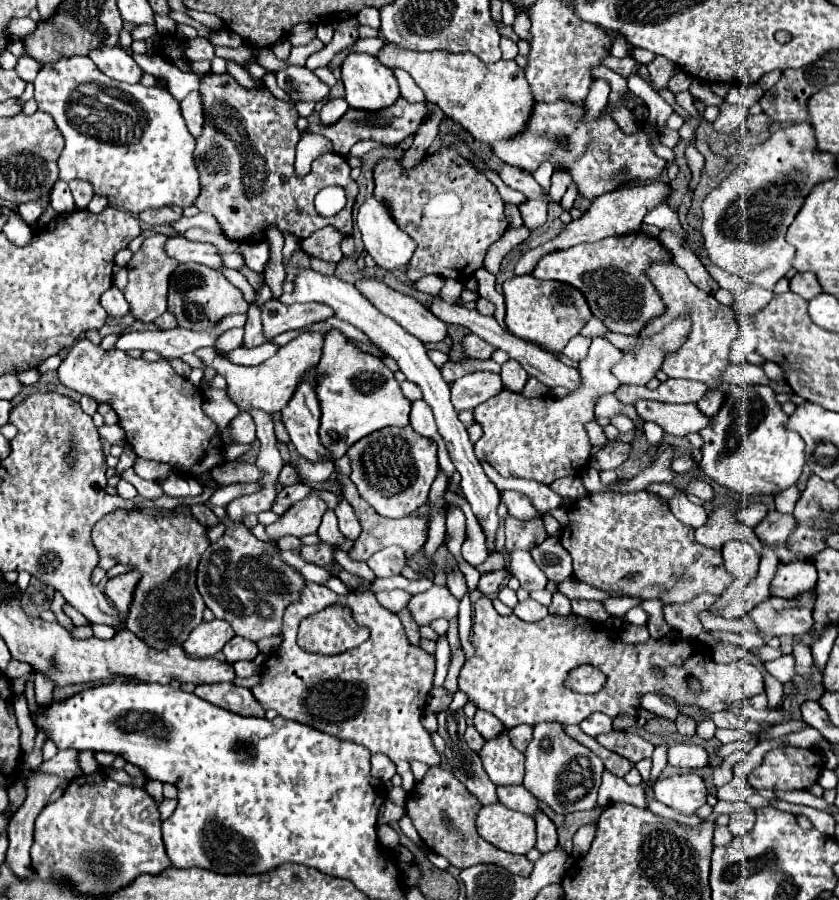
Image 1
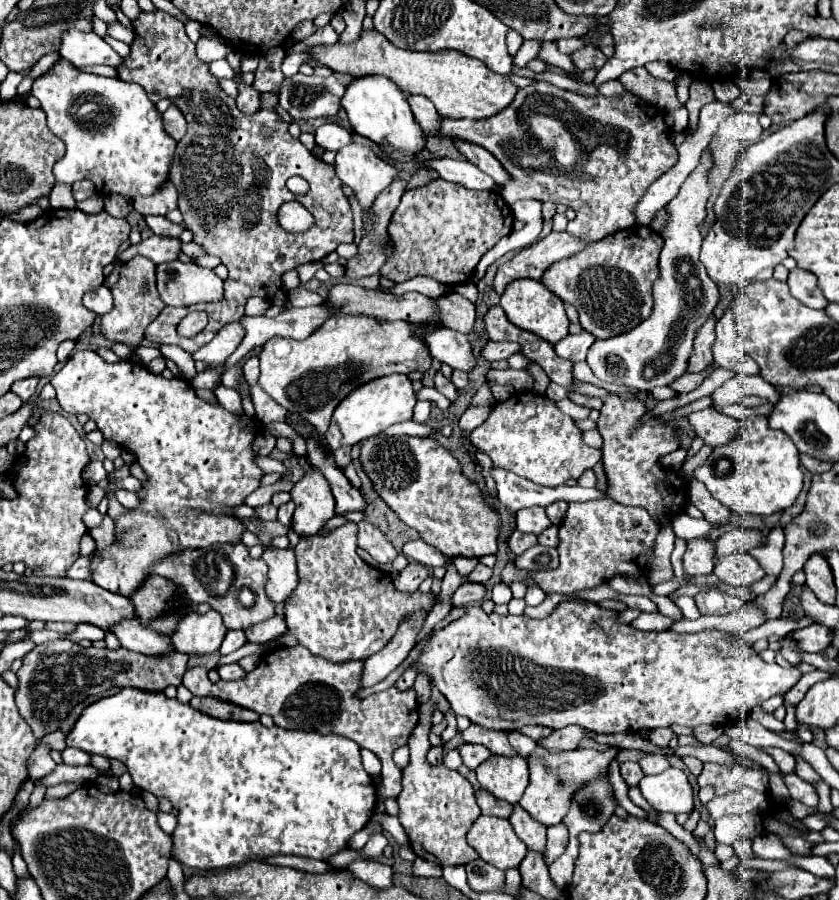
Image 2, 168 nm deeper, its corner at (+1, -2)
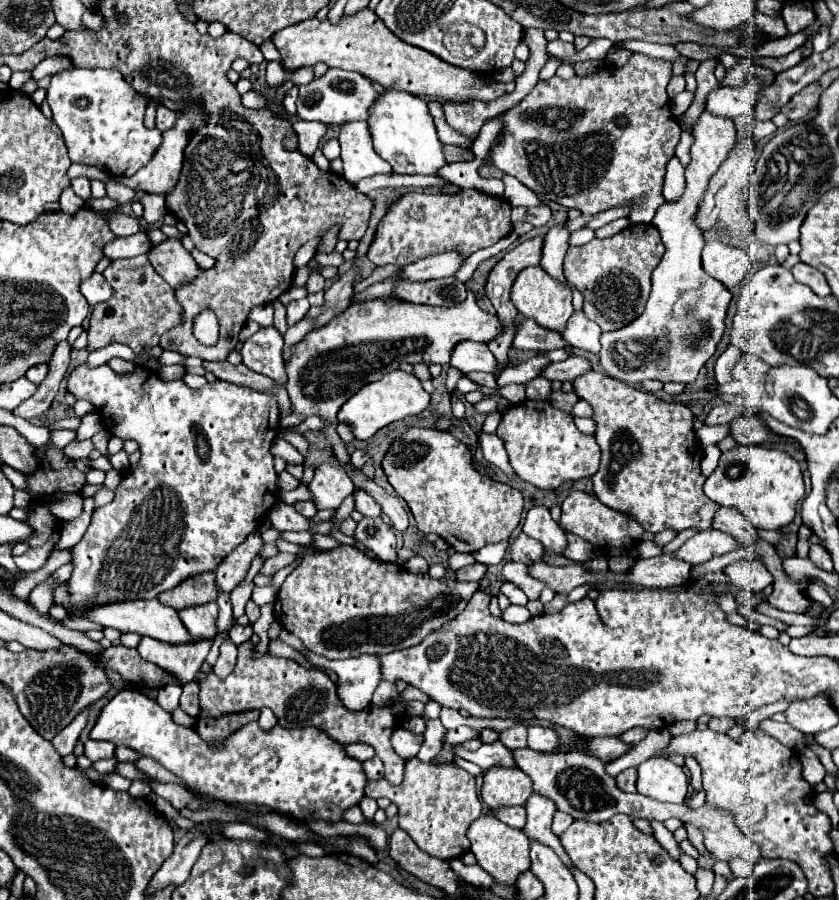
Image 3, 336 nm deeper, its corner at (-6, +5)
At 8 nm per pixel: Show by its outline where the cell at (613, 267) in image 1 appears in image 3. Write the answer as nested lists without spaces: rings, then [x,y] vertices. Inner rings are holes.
[[[630,225],[614,237],[592,239],[582,247],[570,247],[564,259],[564,277],[584,295],[584,313],[600,325],[602,331],[616,331],[632,323],[642,315],[646,299],[650,295],[650,275],[656,269],[664,255],[664,245],[658,235],[658,229],[652,225]]]

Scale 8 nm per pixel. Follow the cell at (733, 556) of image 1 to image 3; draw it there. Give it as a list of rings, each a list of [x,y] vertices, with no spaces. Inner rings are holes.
[[[736,561],[724,569],[730,581],[746,591],[760,593],[764,587],[772,583],[770,571],[760,561]]]

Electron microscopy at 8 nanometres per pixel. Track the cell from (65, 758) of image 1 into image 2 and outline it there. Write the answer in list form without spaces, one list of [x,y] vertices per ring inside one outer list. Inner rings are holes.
[[[65,748],[61,752],[61,758],[63,758],[63,764],[67,764],[67,766],[85,766],[85,764],[89,764],[89,754],[85,754],[77,748]]]

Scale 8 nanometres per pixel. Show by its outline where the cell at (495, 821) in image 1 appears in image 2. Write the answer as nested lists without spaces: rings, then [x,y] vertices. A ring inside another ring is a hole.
[[[479,816],[467,834],[467,842],[479,852],[481,860],[499,870],[519,866],[527,854],[525,842],[517,838],[511,822],[505,818]]]

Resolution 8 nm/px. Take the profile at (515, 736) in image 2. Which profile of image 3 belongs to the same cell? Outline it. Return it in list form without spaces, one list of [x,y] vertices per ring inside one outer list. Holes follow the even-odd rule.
[[[516,725],[516,727],[510,727],[510,729],[500,731],[498,741],[500,741],[504,747],[508,747],[508,749],[526,747],[526,727],[524,727],[524,725]]]

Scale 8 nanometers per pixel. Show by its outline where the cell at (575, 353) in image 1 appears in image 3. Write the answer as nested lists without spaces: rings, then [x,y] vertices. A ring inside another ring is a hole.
[[[574,311],[568,319],[568,327],[562,333],[562,337],[576,349],[598,353],[600,351],[600,327],[584,315],[584,311]]]

